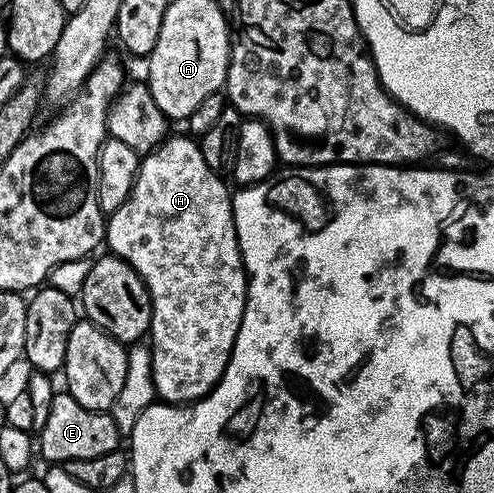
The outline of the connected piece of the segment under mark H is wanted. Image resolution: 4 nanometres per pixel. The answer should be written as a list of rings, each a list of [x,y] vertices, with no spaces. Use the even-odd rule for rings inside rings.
[[[185,133],[175,135],[166,138],[160,147],[150,151],[148,155],[142,158],[141,167],[137,170],[137,180],[127,197],[127,201],[123,201],[123,205],[119,205],[119,209],[115,209],[108,216],[105,224],[104,242],[107,244],[107,247],[109,243],[108,250],[112,254],[118,255],[123,261],[127,261],[132,265],[135,273],[141,275],[141,279],[149,290],[149,300],[151,301],[153,316],[151,317],[147,343],[149,346],[149,356],[151,357],[153,390],[156,398],[167,403],[184,405],[194,403],[195,400],[208,395],[227,369],[229,358],[235,345],[235,337],[239,333],[239,325],[243,321],[243,313],[245,312],[245,284],[247,276],[245,273],[245,262],[241,260],[241,250],[239,249],[239,241],[235,233],[235,225],[233,224],[231,191],[230,188],[225,188],[226,180],[214,173],[207,165],[207,161],[203,161],[203,153],[196,138],[190,137]]]

